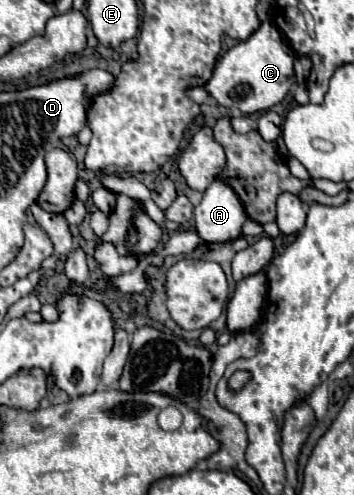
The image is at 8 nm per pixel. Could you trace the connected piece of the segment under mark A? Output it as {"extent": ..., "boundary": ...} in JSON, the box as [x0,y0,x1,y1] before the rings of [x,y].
{"extent":[194,179,248,243],"boundary":[[[216,179],[204,191],[202,201],[194,207],[198,237],[208,243],[224,243],[240,237],[246,219],[248,215],[240,197],[222,179]]]}

